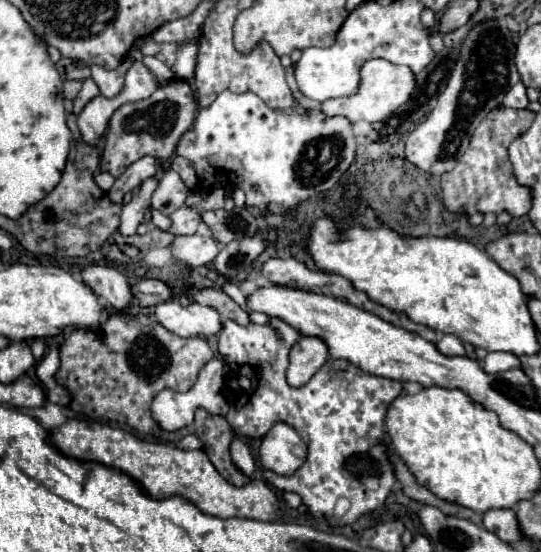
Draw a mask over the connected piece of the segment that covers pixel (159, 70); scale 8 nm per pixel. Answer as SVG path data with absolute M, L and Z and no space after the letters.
M143 57L143 63L145 63L145 67L157 77L157 81L163 85L163 81L171 81L171 79L175 79L175 75L171 73L171 69L163 63L163 61L159 61L157 57Z

